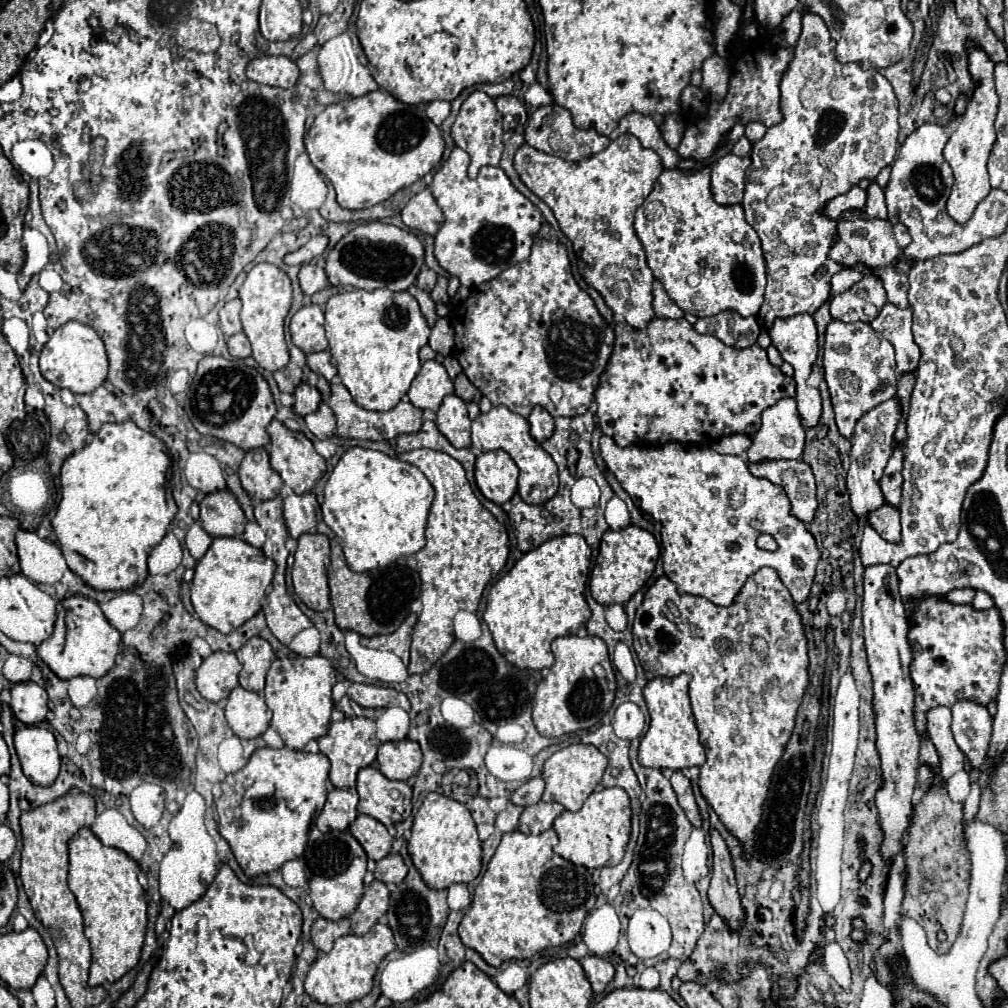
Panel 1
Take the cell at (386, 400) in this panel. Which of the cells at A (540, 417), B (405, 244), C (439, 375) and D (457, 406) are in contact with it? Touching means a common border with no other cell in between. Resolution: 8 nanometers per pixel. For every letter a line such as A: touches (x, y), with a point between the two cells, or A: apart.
A: apart
B: touches (390, 289)
C: touches (413, 379)
D: apart

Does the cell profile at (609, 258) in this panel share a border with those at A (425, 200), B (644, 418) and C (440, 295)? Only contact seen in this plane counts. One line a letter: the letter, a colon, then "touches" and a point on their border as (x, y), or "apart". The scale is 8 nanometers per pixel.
A: apart
B: touches (632, 325)
C: apart

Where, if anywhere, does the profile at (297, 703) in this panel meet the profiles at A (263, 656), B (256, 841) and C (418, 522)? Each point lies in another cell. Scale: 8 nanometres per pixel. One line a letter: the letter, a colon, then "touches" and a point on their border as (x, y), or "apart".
A: touches (267, 673)
B: touches (293, 749)
C: apart

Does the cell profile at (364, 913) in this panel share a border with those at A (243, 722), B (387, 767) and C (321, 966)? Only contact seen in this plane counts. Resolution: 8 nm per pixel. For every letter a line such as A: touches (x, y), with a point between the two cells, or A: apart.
A: apart
B: apart
C: touches (367, 931)

